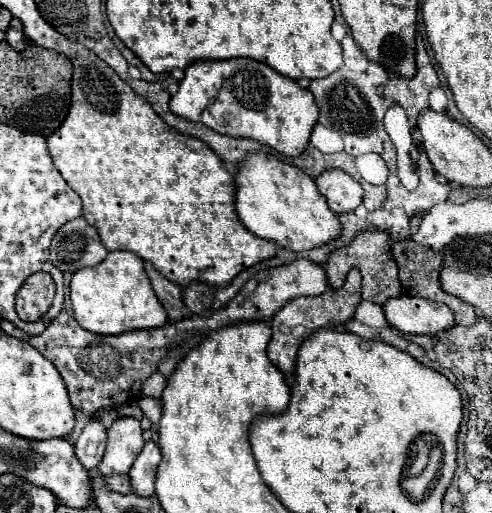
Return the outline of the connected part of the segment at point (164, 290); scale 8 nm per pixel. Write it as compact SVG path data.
M144 262L146 266L146 272L148 272L148 278L154 286L154 292L158 296L158 300L162 302L162 306L166 308L168 312L168 318L171 321L178 321L184 318L184 302L182 302L182 292L176 284L172 284L168 278L164 278L162 274L158 274L152 264Z

